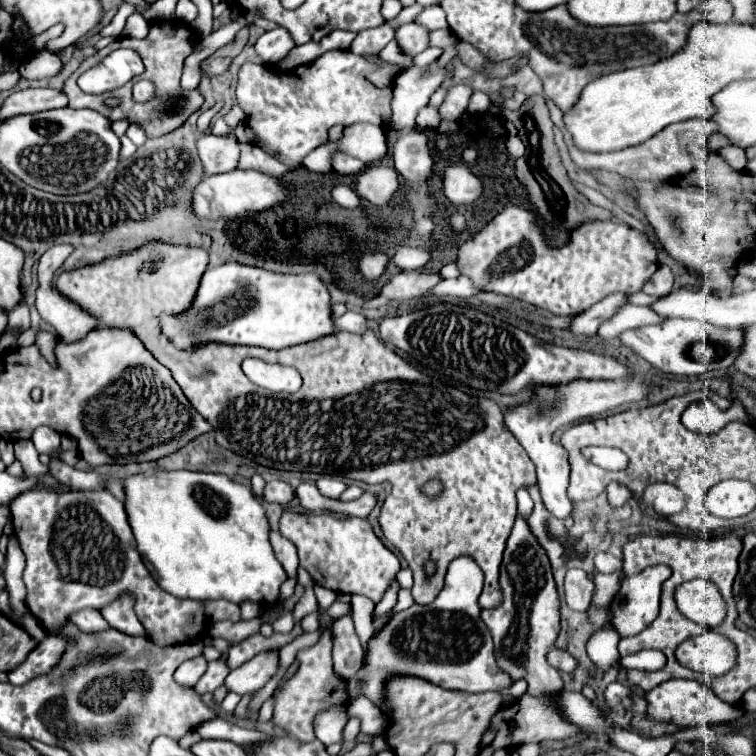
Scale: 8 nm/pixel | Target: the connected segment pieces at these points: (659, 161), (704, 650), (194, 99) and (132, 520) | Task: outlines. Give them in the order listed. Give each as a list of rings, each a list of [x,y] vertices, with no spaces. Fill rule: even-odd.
[[[548,100],[548,108],[550,108],[550,116],[552,122],[560,128],[560,132],[564,134],[564,142],[570,148],[570,158],[578,164],[578,168],[582,170],[592,170],[592,168],[600,168],[600,170],[610,170],[610,172],[618,172],[630,178],[638,178],[638,180],[662,180],[662,178],[672,178],[672,176],[682,176],[688,174],[694,168],[694,154],[692,150],[698,146],[696,138],[702,138],[704,142],[716,132],[716,122],[712,120],[686,120],[686,122],[678,122],[678,124],[670,124],[666,126],[660,134],[648,138],[646,142],[632,146],[632,148],[624,148],[618,152],[606,152],[606,154],[590,154],[590,152],[580,152],[564,122],[562,122],[562,112]]]
[[[706,630],[704,634],[682,642],[676,649],[675,656],[682,666],[711,676],[722,676],[732,670],[730,664],[736,664],[734,644],[714,630]],[[688,650],[691,650],[691,656],[688,656]]]
[[[172,18],[172,20],[158,20],[158,22],[152,22],[150,24],[150,34],[146,40],[136,40],[136,38],[128,38],[128,36],[120,36],[116,38],[112,44],[108,44],[106,48],[98,50],[92,58],[86,58],[80,68],[64,82],[64,88],[62,92],[68,96],[70,100],[70,108],[92,108],[104,116],[108,116],[112,122],[114,120],[120,120],[120,118],[128,118],[130,124],[136,124],[140,126],[148,138],[158,138],[158,136],[164,136],[176,128],[180,128],[190,114],[194,114],[202,104],[204,104],[204,96],[198,92],[198,90],[192,90],[192,92],[184,92],[180,88],[180,76],[182,76],[182,64],[186,60],[188,54],[192,54],[192,48],[194,48],[194,42],[196,42],[196,32],[182,20],[178,18]],[[118,48],[132,48],[136,50],[140,56],[142,56],[142,62],[146,66],[146,72],[136,78],[136,80],[130,80],[128,84],[124,84],[122,88],[116,88],[112,90],[112,96],[122,96],[122,106],[110,110],[104,106],[104,98],[106,94],[86,94],[78,88],[76,80],[82,72],[86,72],[88,68],[96,66],[106,54],[110,54],[112,50],[118,50]],[[138,80],[150,80],[156,88],[156,96],[154,100],[148,100],[148,102],[134,102],[132,98],[132,86],[138,82]]]
[[[154,470],[148,474],[142,472],[124,478],[124,494],[128,524],[134,532],[138,552],[160,588],[176,598],[194,600],[224,598],[234,604],[252,600],[264,606],[270,606],[278,600],[278,588],[286,580],[286,572],[274,556],[268,538],[270,522],[266,518],[264,506],[260,500],[256,500],[250,488],[232,482],[224,474]]]

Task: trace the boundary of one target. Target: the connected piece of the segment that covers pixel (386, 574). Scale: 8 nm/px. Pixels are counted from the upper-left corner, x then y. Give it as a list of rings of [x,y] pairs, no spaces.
[[[284,512],[280,532],[298,548],[300,566],[308,570],[316,584],[336,594],[362,594],[378,604],[400,570],[398,558],[378,540],[372,526],[364,518],[334,518],[332,514],[304,516]]]

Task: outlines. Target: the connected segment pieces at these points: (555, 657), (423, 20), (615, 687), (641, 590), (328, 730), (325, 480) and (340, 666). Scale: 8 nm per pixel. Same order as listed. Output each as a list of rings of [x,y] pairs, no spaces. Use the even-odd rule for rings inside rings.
[[[552,648],[548,652],[548,662],[556,670],[564,670],[564,672],[572,672],[576,668],[576,660],[568,652],[562,652],[562,650],[556,650],[556,648]]]
[[[439,5],[426,8],[416,18],[416,22],[418,22],[418,24],[422,24],[422,26],[431,31],[443,28],[444,30],[446,30],[446,28],[451,30],[446,21],[446,14]]]
[[[612,682],[606,688],[606,700],[608,700],[610,706],[614,706],[618,700],[622,700],[628,696],[630,696],[630,688],[624,686],[624,684],[620,684],[620,682]]]
[[[650,566],[644,572],[622,580],[618,600],[612,606],[612,620],[614,620],[614,626],[620,636],[636,636],[656,620],[658,608],[660,608],[662,582],[668,580],[670,574],[672,574],[672,570],[668,566]]]
[[[336,706],[336,710],[322,710],[314,722],[314,734],[324,746],[342,742],[342,732],[348,720],[348,706]]]
[[[323,474],[317,481],[316,486],[319,492],[328,498],[338,498],[348,487],[345,479],[336,474]]]
[[[344,616],[332,624],[332,644],[332,662],[336,674],[342,680],[352,678],[362,668],[364,650],[350,616]]]

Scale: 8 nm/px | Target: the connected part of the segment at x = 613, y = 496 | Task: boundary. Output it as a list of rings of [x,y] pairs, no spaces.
[[[612,482],[610,484],[610,504],[612,504],[612,508],[620,508],[628,498],[630,498],[630,492],[622,486],[622,484],[618,484],[618,482]]]

